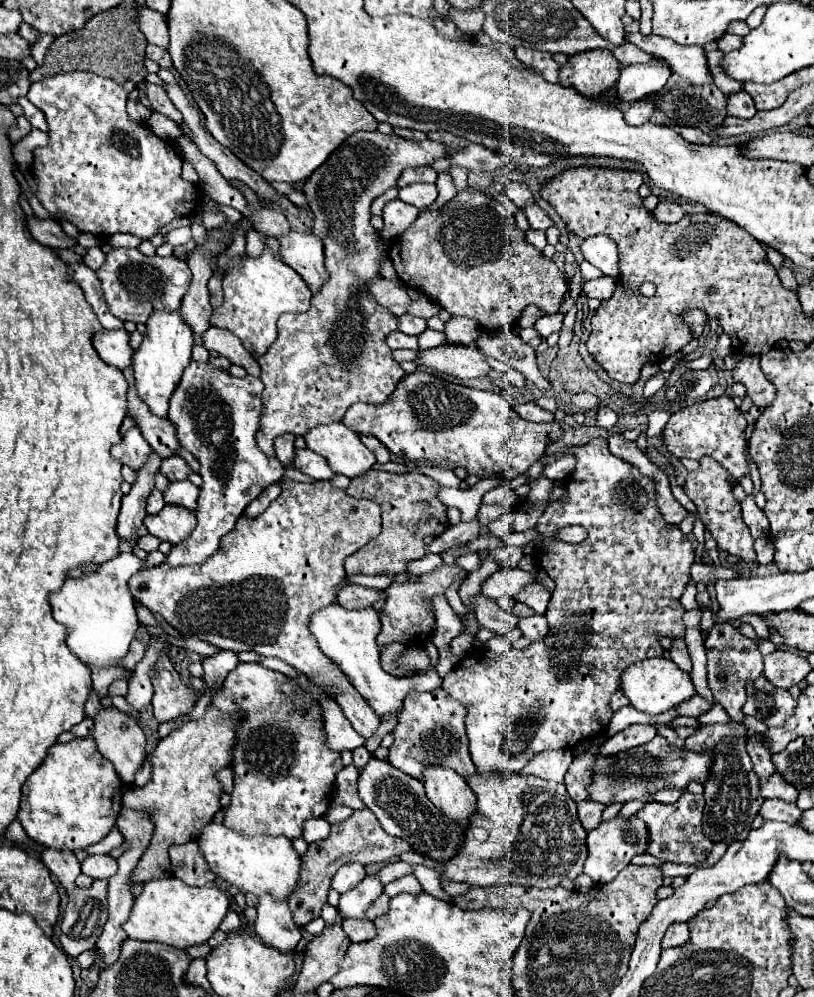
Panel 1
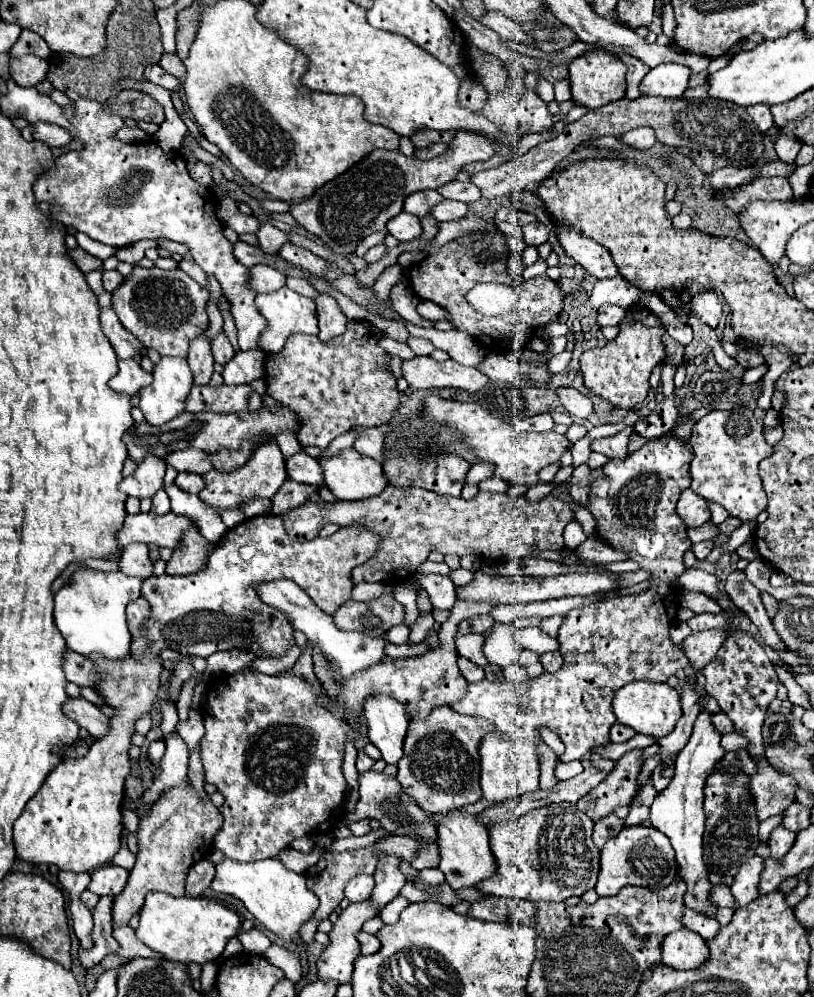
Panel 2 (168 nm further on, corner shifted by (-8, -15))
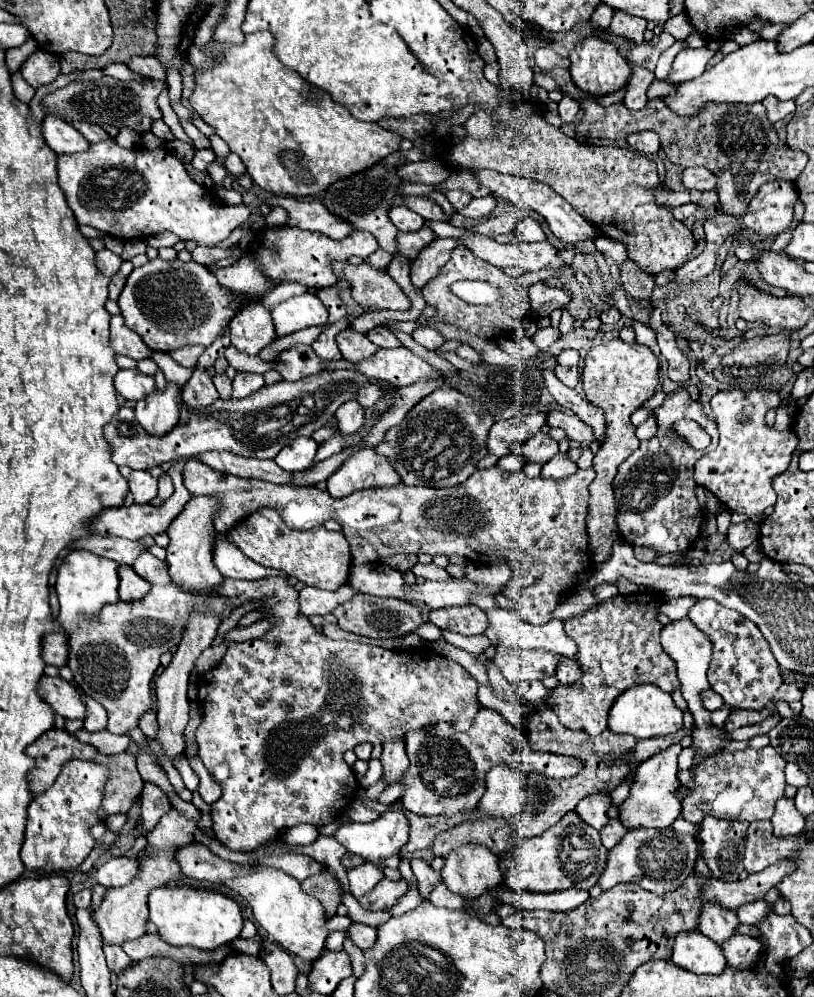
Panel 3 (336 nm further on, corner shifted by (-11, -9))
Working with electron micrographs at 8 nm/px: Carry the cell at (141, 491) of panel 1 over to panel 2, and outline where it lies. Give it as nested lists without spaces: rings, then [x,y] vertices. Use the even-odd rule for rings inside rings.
[[[129,543],[121,549],[119,567],[125,575],[147,579],[153,575],[153,563],[149,559],[149,547],[145,543]]]

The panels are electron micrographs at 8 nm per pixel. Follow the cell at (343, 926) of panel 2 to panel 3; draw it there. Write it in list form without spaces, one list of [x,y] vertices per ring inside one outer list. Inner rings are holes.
[[[382,879],[380,883],[376,883],[374,889],[370,889],[364,897],[358,897],[360,905],[368,911],[388,911],[392,905],[396,905],[396,901],[406,895],[408,891],[408,881],[400,879],[400,881],[390,881],[390,879]]]

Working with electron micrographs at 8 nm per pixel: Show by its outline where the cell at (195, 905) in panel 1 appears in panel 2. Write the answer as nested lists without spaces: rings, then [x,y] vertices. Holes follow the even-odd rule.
[[[149,893],[141,909],[137,939],[149,949],[175,963],[207,963],[221,957],[227,941],[239,933],[239,917],[225,905],[205,897],[171,897],[167,893]]]

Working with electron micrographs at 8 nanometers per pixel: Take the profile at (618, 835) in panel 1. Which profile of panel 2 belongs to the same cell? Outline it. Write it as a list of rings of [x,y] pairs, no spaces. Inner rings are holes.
[[[623,827],[619,835],[611,837],[601,849],[601,871],[595,891],[599,897],[617,895],[625,885],[645,885],[645,887],[667,887],[677,877],[675,851],[665,833],[655,827]]]

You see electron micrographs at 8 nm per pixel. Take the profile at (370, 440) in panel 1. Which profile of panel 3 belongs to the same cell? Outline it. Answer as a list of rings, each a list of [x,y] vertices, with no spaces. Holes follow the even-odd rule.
[[[350,399],[340,405],[340,409],[336,411],[336,419],[340,433],[356,433],[364,425],[364,407],[360,407],[356,399]]]

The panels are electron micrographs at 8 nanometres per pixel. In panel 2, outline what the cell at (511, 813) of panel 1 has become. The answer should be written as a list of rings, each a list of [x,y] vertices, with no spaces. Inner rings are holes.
[[[551,803],[513,821],[489,825],[497,871],[477,883],[483,895],[530,901],[565,901],[593,889],[599,875],[599,849],[591,839],[593,821],[575,803]]]

